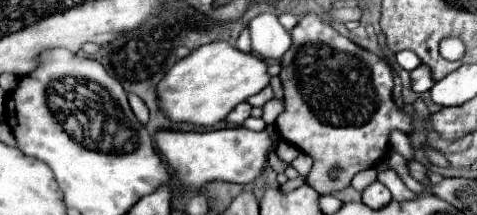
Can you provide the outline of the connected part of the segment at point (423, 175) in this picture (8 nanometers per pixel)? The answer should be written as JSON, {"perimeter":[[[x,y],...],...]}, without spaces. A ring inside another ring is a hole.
{"perimeter":[[[411,161],[409,163],[409,169],[411,169],[411,175],[419,181],[419,183],[427,183],[427,173],[429,173],[429,167],[419,163],[419,161]]]}

